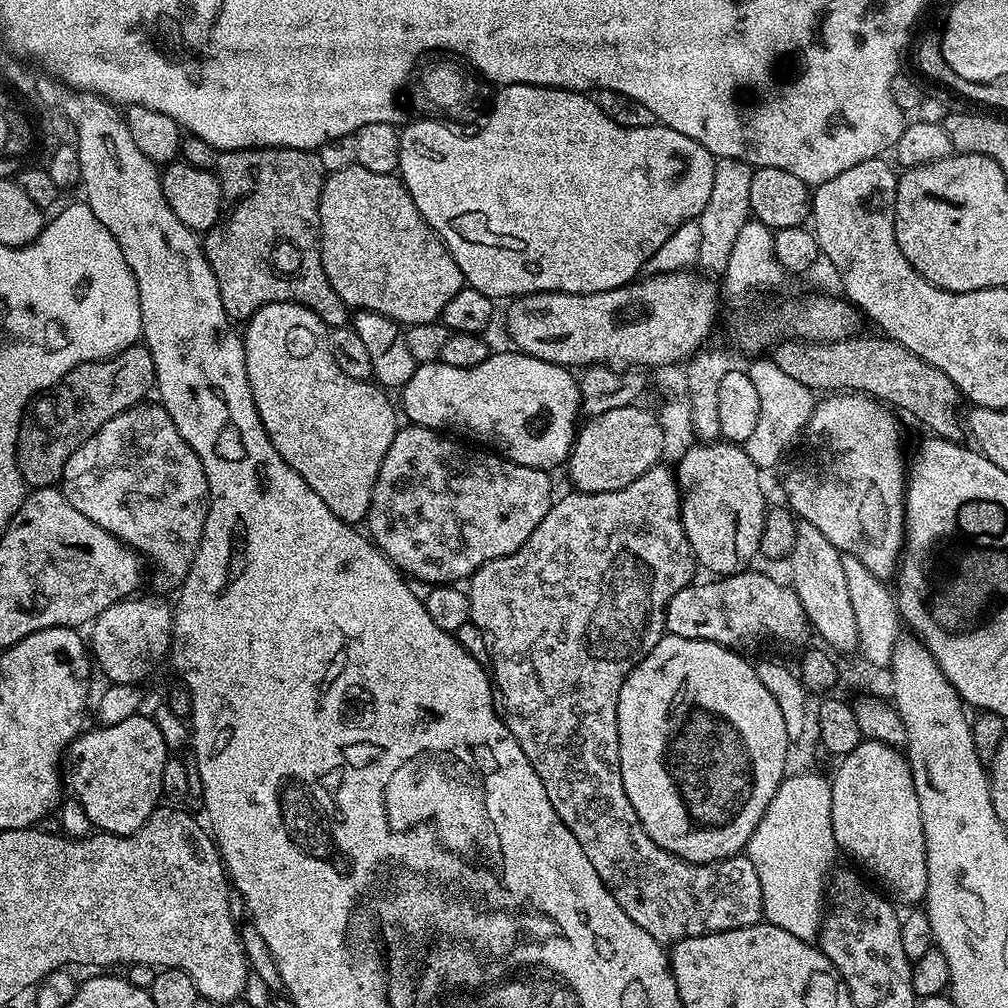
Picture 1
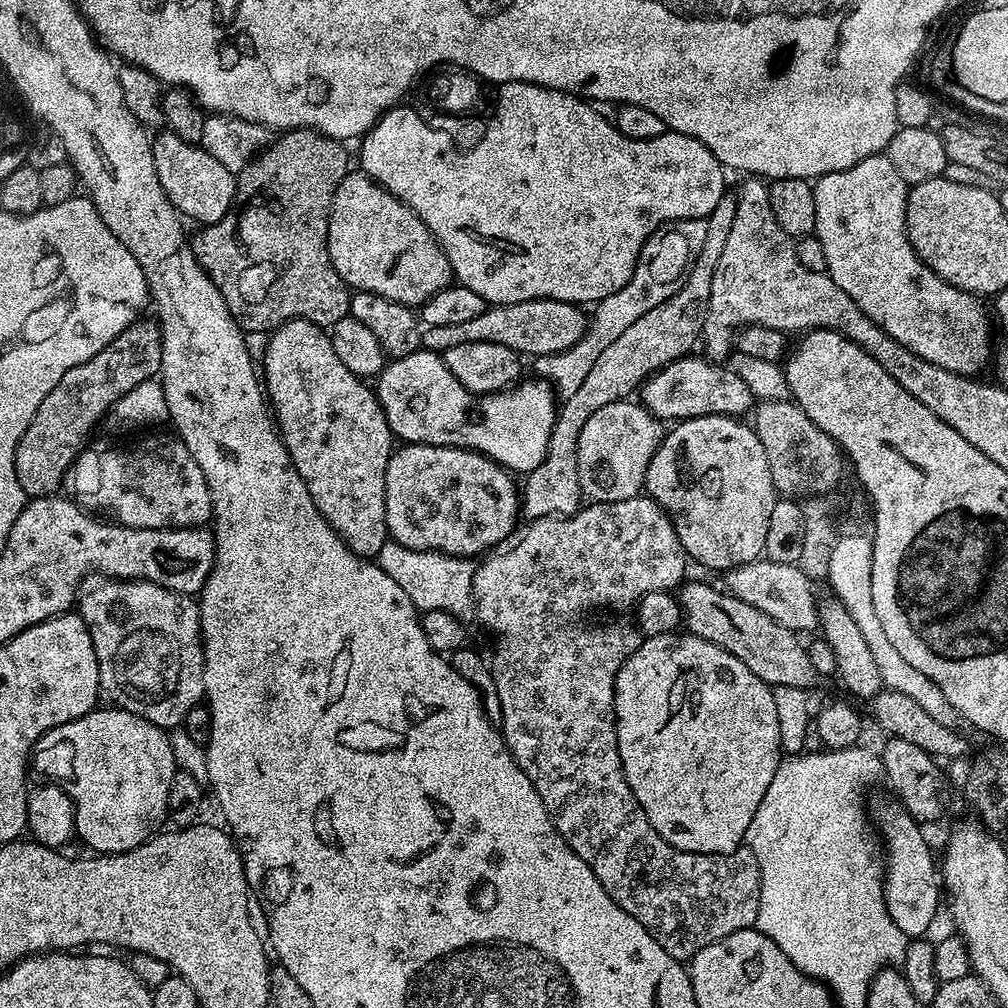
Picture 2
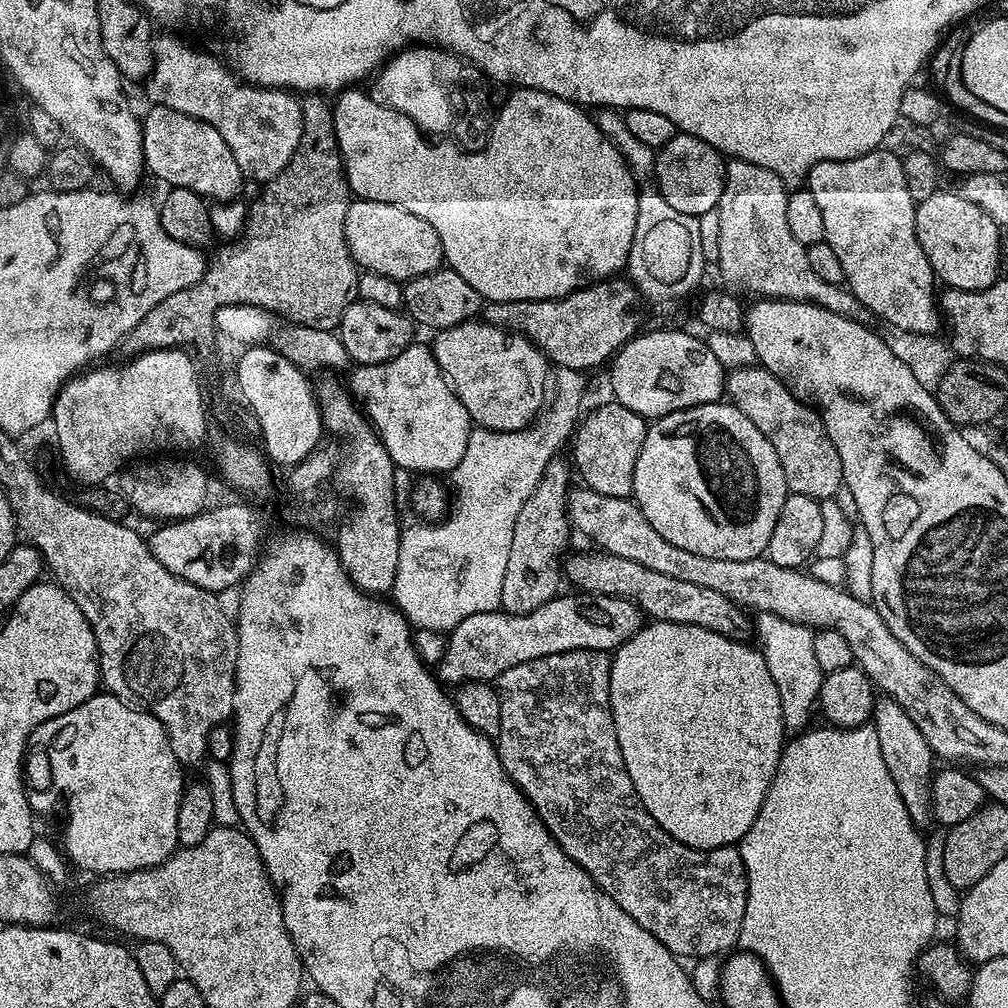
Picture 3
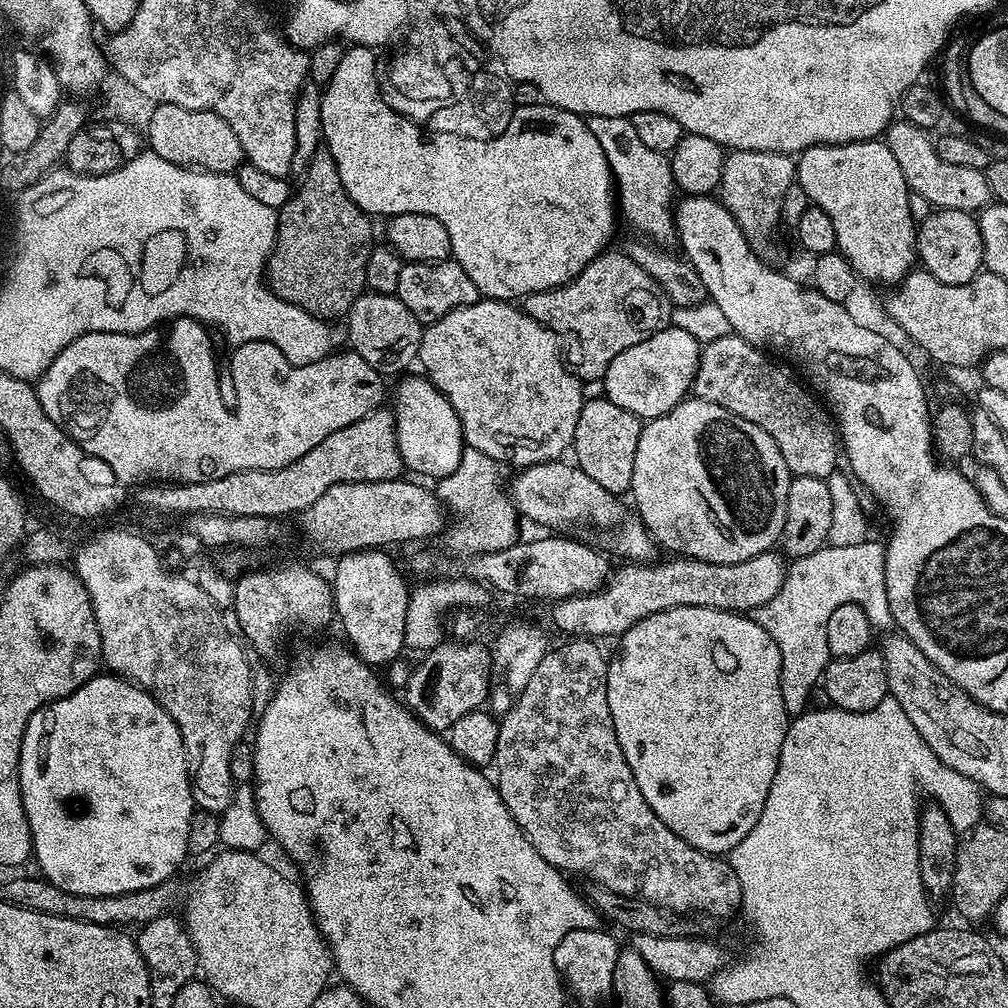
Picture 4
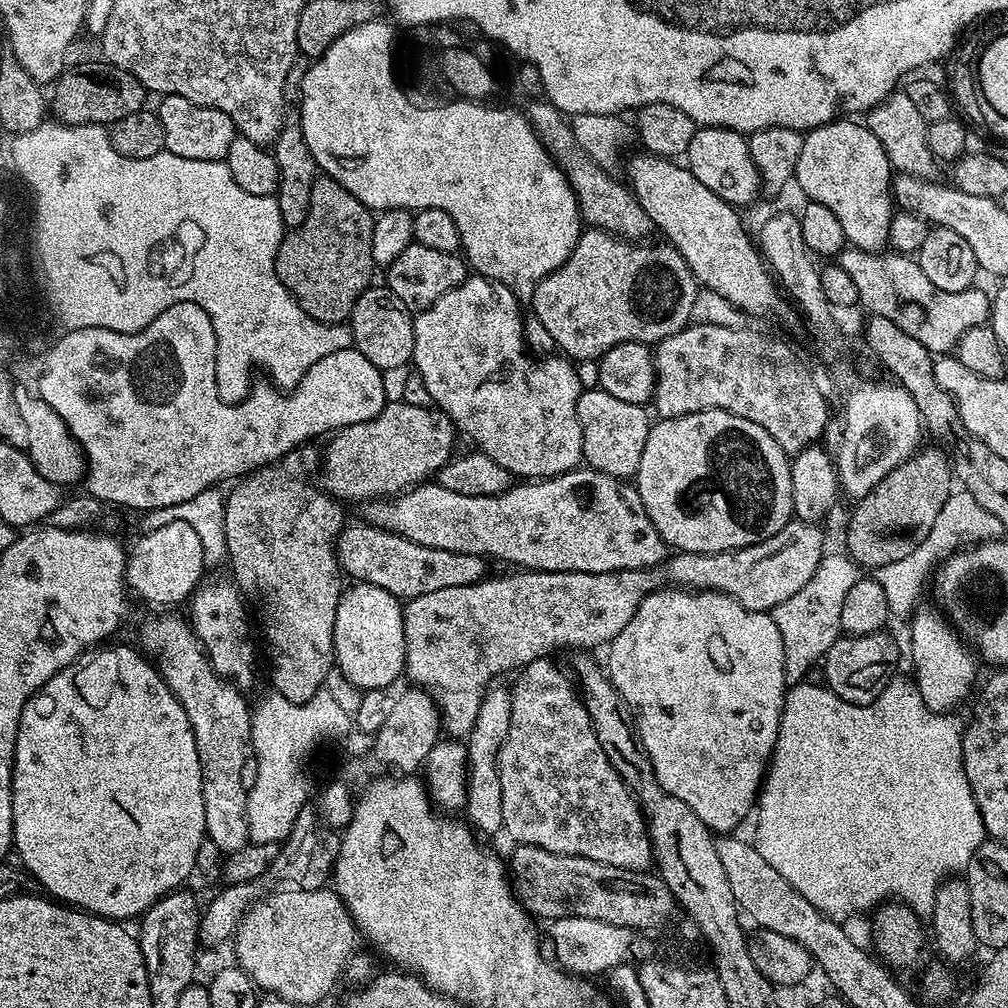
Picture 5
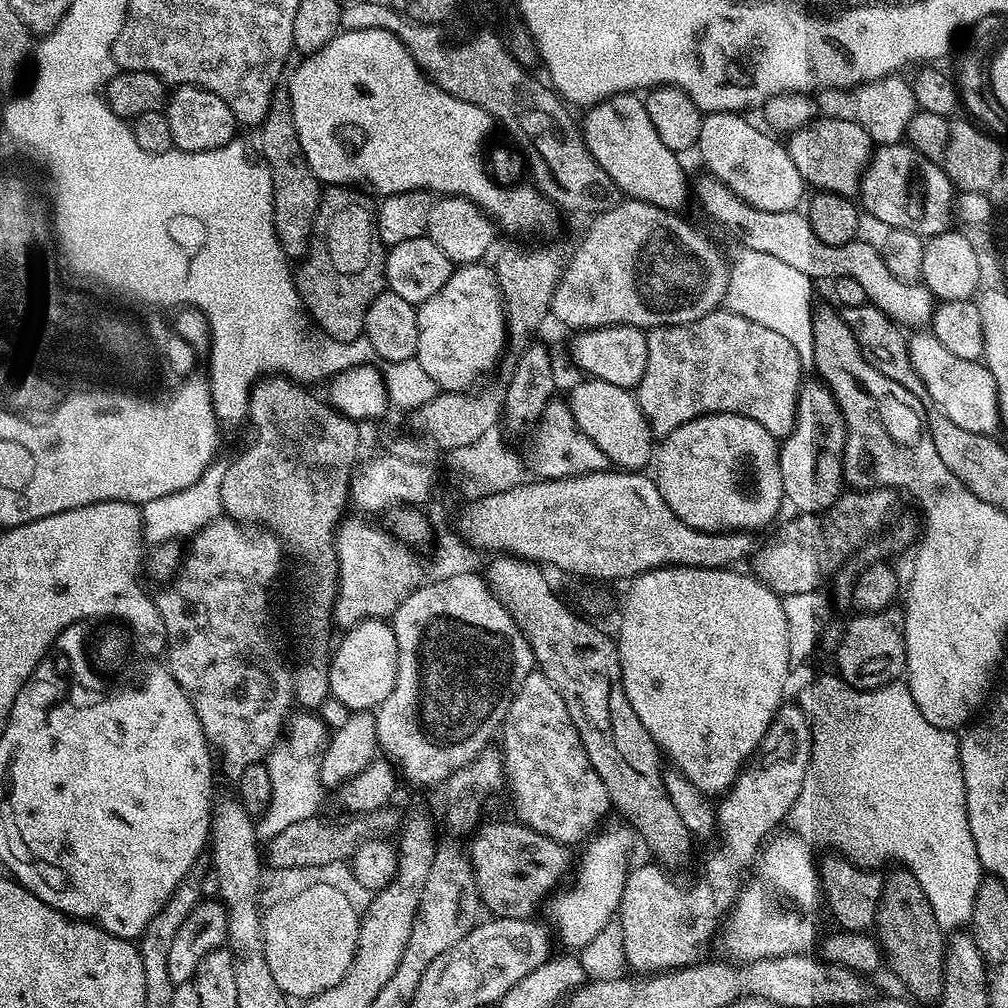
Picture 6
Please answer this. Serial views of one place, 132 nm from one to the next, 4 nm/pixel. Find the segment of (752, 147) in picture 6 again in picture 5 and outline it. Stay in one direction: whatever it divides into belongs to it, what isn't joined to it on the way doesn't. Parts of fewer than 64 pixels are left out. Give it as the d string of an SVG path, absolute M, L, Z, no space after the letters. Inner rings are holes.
M697 127L694 138L690 138L686 166L694 174L694 178L702 182L702 186L714 190L718 198L730 205L748 204L756 195L761 195L760 175L754 166L754 158L750 158L745 133L735 132L733 128Z

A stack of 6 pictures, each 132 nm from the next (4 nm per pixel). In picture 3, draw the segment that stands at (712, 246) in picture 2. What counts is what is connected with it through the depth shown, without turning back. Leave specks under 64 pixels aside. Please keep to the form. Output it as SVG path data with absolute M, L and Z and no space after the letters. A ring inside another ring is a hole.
M557 458L551 460L546 466L546 470L542 474L542 478L538 482L538 486L534 490L534 494L530 494L530 498L526 498L526 502L522 506L522 511L518 514L518 522L514 522L514 538L510 541L510 559L506 562L506 575L502 578L502 602L500 608L503 611L510 614L530 614L534 610L538 610L538 606L546 606L546 602L550 602L556 595L558 595L558 589L556 588L562 584L562 556L559 556L559 552L563 550L568 544L568 532L570 533L570 525L568 523L568 494L570 491L570 483L568 484L568 468L570 472L570 464L567 459Z

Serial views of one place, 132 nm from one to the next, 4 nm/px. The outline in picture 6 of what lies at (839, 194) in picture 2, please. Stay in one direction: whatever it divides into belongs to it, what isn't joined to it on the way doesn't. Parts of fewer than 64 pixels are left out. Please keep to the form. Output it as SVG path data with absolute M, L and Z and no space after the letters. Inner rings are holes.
M821 118L807 124L805 128L799 128L787 137L786 147L805 185L812 187L813 184L813 189L849 198L859 193L860 180L864 177L864 169L868 167L874 151L873 142L861 124L855 120L835 118Z

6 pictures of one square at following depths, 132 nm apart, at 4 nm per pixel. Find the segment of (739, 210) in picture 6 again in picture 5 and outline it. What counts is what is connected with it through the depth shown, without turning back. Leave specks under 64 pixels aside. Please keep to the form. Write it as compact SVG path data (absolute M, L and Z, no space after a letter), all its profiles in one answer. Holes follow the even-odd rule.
M845 247L840 253L838 262L842 270L854 281L854 287L858 289L859 305L867 310L871 315L890 318L898 330L906 330L910 338L922 342L926 350L933 354L948 354L955 349L957 342L966 330L970 330L979 324L988 324L992 311L992 302L989 293L983 290L970 287L966 290L951 292L950 290L938 290L926 274L922 274L922 266L919 259L913 258L908 254L897 254L892 250L883 252L867 252L861 248Z

